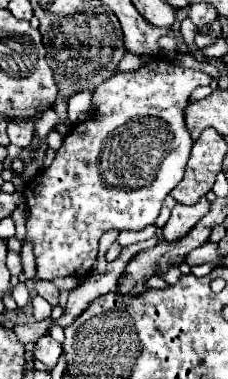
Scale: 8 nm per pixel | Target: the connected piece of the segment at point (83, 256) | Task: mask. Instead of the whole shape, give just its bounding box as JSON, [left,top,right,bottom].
[24,57,212,279]

